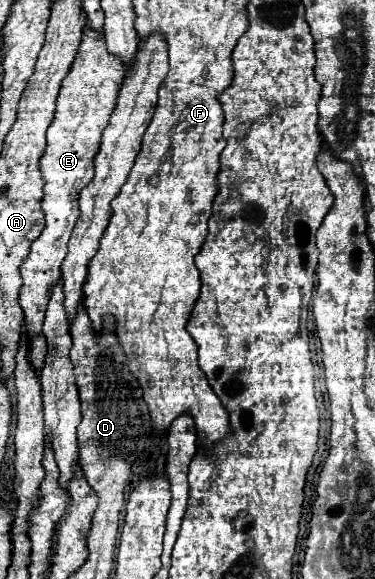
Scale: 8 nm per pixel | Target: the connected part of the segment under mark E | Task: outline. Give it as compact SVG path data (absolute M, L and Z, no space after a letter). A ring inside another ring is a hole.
M84 27L76 59L70 65L70 71L64 77L62 87L60 87L54 121L52 121L52 125L48 127L48 133L46 133L48 135L48 147L46 147L46 153L44 153L44 157L40 161L40 171L42 171L42 179L44 179L42 211L46 215L46 227L44 227L42 235L32 243L30 255L26 257L26 261L20 267L22 279L24 279L24 285L20 289L20 307L24 309L24 315L26 315L26 327L28 327L28 335L30 335L30 361L34 365L36 373L42 371L44 353L46 353L46 341L44 341L44 335L42 335L44 311L46 311L52 287L56 285L56 281L60 277L60 265L62 265L62 261L64 261L64 257L68 253L70 233L72 233L72 229L74 229L74 225L78 221L78 195L94 177L94 157L96 157L98 147L100 147L102 131L108 125L108 117L112 115L112 109L116 105L116 97L118 97L120 85L124 81L124 73L126 73L126 69L124 69L120 57L108 53L106 41L104 41L104 33L96 33L94 29Z

